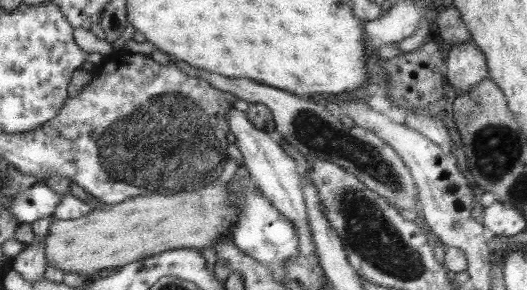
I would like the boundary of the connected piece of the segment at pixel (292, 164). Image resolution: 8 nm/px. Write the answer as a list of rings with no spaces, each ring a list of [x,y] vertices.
[[[232,107],[228,111],[227,117],[230,130],[236,137],[237,149],[241,151],[243,163],[248,168],[249,175],[260,188],[260,191],[271,201],[273,207],[284,215],[285,219],[292,221],[300,235],[300,255],[309,257],[315,253],[315,243],[310,233],[308,225],[307,207],[305,207],[305,196],[302,189],[302,168],[295,159],[293,159],[276,140],[275,134],[258,130],[249,118],[246,112]]]

